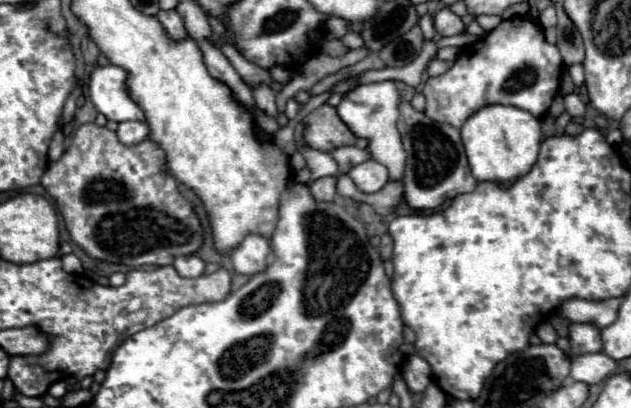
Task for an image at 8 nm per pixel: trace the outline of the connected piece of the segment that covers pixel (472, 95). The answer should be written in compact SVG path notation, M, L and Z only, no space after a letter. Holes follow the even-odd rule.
M526 17L506 19L482 41L462 49L456 63L444 75L426 81L422 91L426 97L424 113L432 121L446 121L456 129L460 129L462 121L482 105L514 105L534 117L542 117L556 97L560 75L562 57L554 45L546 43L542 27ZM440 93L450 97L450 105L442 107L436 101Z

